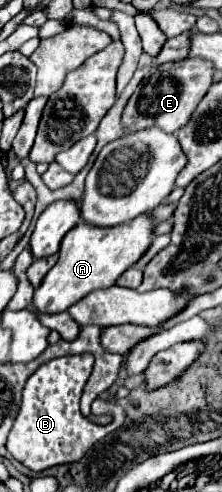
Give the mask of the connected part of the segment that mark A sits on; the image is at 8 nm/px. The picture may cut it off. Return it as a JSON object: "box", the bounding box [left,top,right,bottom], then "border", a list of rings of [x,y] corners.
{"box":[34,213,154,313],"border":[[[142,213],[130,223],[116,227],[96,227],[90,223],[78,223],[66,233],[58,251],[58,263],[46,273],[42,285],[34,293],[34,309],[38,313],[62,313],[76,301],[86,297],[96,289],[106,289],[116,283],[116,279],[138,263],[138,259],[148,251],[154,235],[154,219],[150,213]]]}

